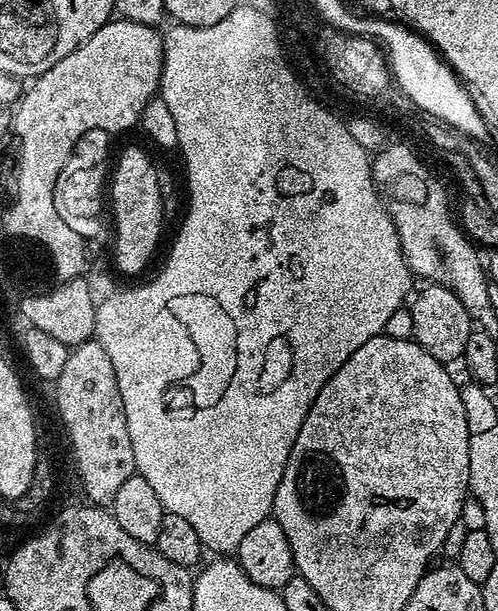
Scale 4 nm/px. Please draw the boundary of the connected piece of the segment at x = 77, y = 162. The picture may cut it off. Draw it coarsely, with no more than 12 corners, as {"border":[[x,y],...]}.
{"border":[[108,133],[76,143],[55,184],[55,210],[92,240],[103,230]]}

